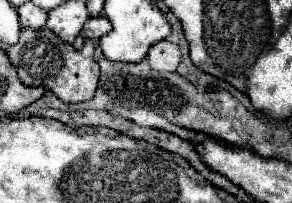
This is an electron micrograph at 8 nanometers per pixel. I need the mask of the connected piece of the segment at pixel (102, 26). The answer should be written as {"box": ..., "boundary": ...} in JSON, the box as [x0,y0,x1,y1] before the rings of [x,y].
{"box":[83,16,111,40],"boundary":[[[97,16],[97,18],[89,18],[83,26],[83,36],[91,38],[91,40],[99,40],[103,34],[111,32],[111,22],[105,16]]]}

